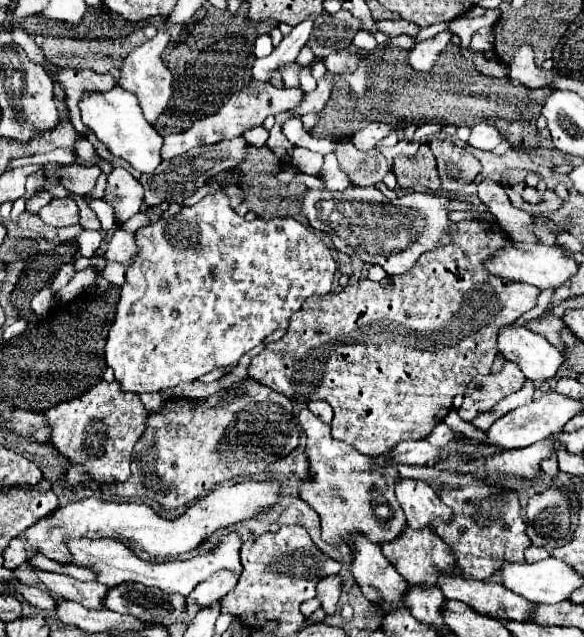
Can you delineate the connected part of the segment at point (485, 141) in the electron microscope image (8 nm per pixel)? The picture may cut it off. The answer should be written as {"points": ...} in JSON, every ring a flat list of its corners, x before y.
{"points":[[478,123,478,125,472,127,468,145,484,149,484,151,490,151,490,149,498,147,502,141,504,139,502,139,502,133,498,133,498,129,492,129,490,123]]}

